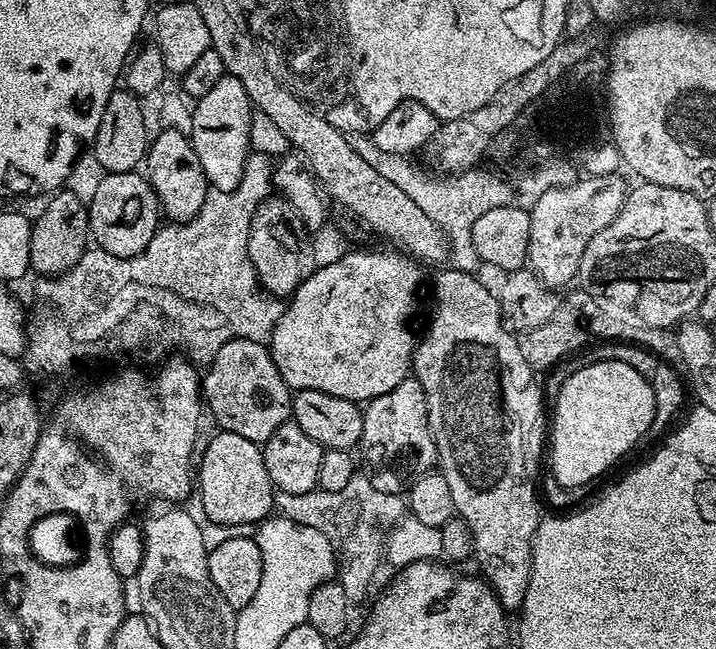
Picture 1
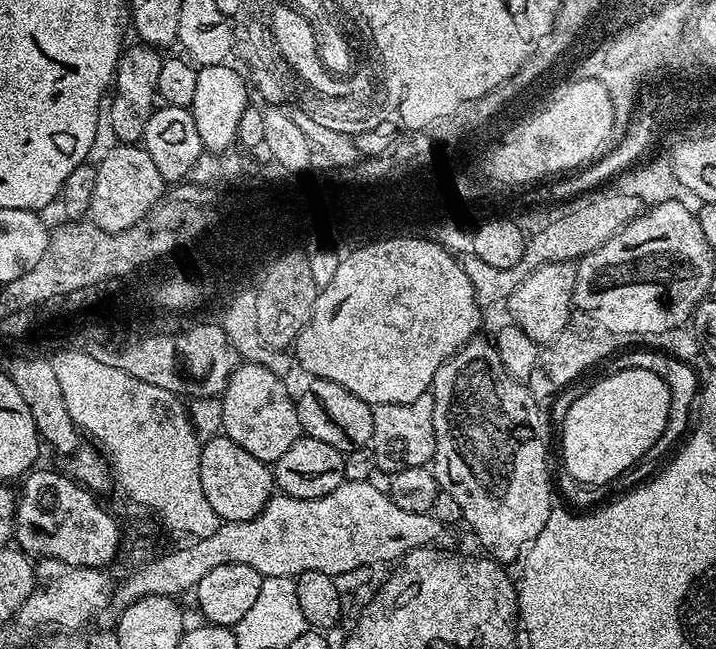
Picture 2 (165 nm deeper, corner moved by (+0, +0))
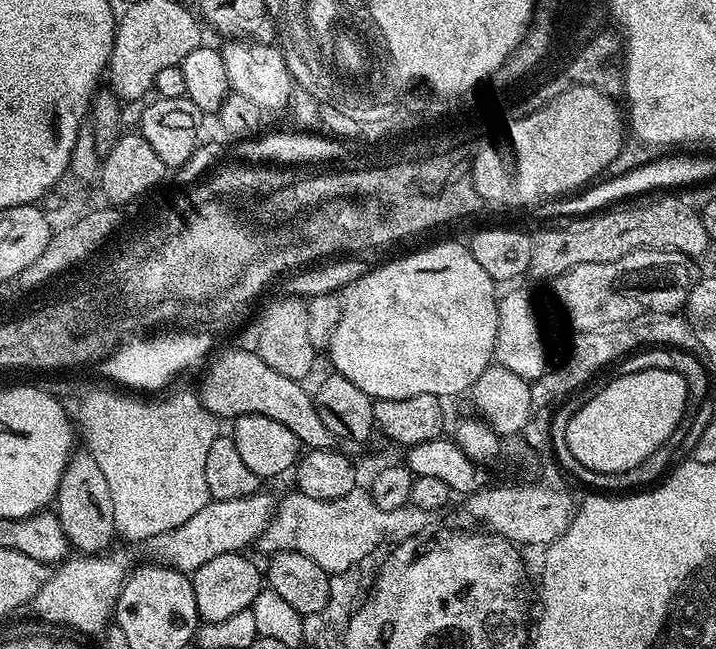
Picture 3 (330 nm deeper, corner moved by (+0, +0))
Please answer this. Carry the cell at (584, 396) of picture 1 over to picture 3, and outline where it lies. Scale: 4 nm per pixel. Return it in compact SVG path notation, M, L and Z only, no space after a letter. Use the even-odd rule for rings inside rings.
M647 368L634 374L612 376L605 388L589 395L564 425L570 454L582 466L613 477L634 470L658 446L669 443L690 405L688 383L682 374Z

